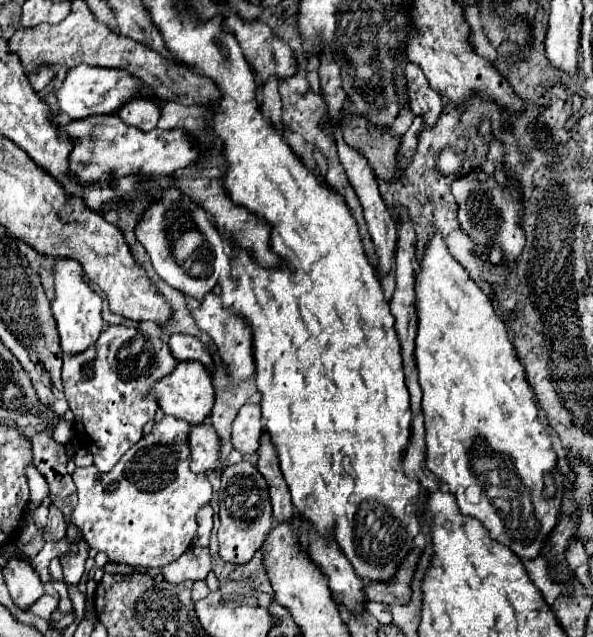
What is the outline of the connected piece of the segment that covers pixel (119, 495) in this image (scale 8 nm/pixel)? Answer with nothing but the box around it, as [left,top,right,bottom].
[68,416,212,568]

